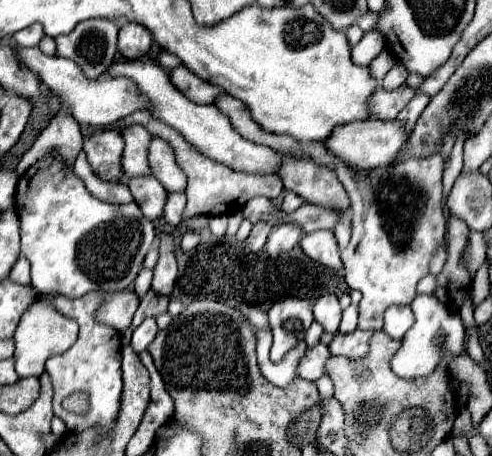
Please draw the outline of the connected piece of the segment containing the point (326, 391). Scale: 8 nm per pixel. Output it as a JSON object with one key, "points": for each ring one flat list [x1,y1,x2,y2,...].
{"points":[[321,377,315,381,319,393,321,393,321,401,327,401,327,399,333,399,333,381,329,377]]}

